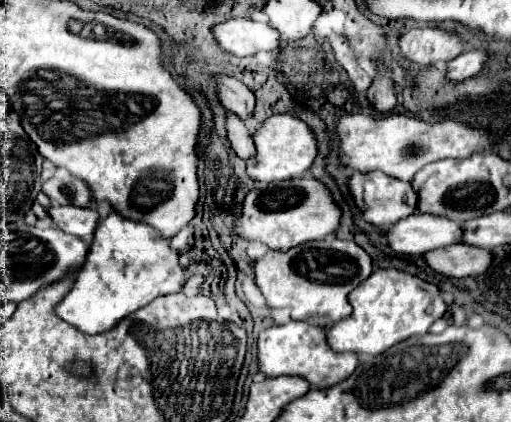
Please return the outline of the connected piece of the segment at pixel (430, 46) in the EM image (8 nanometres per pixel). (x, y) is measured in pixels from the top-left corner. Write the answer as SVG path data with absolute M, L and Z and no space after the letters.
M437 27L411 29L399 37L401 57L427 67L427 65L443 65L455 59L461 51L461 39L453 33L447 33Z

